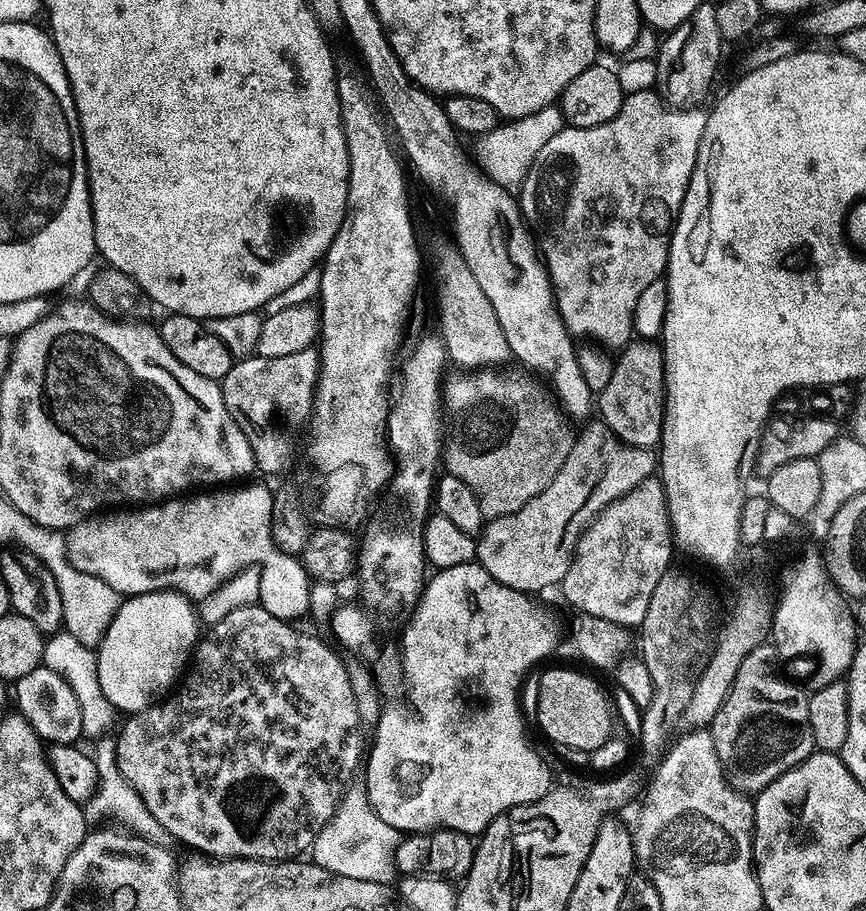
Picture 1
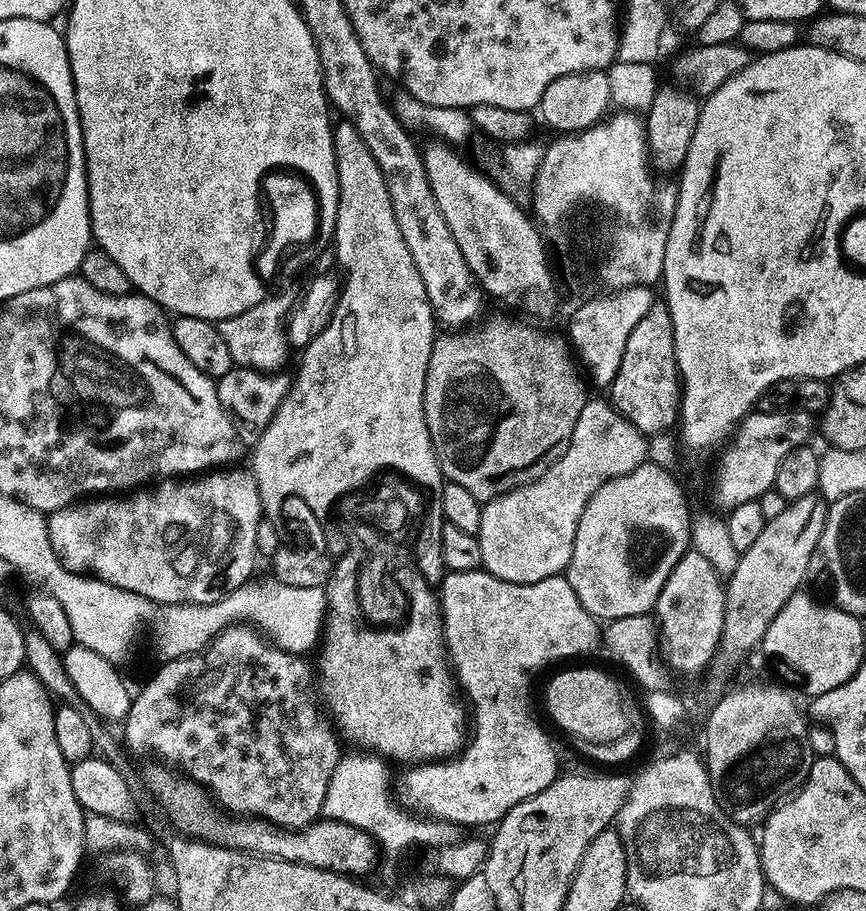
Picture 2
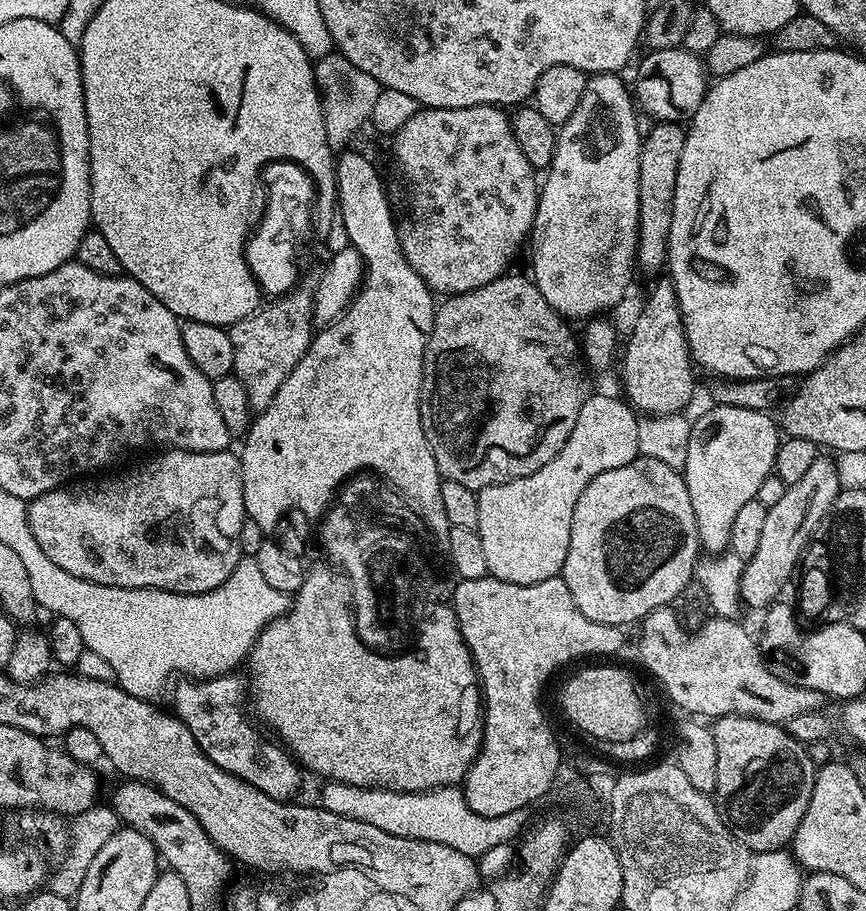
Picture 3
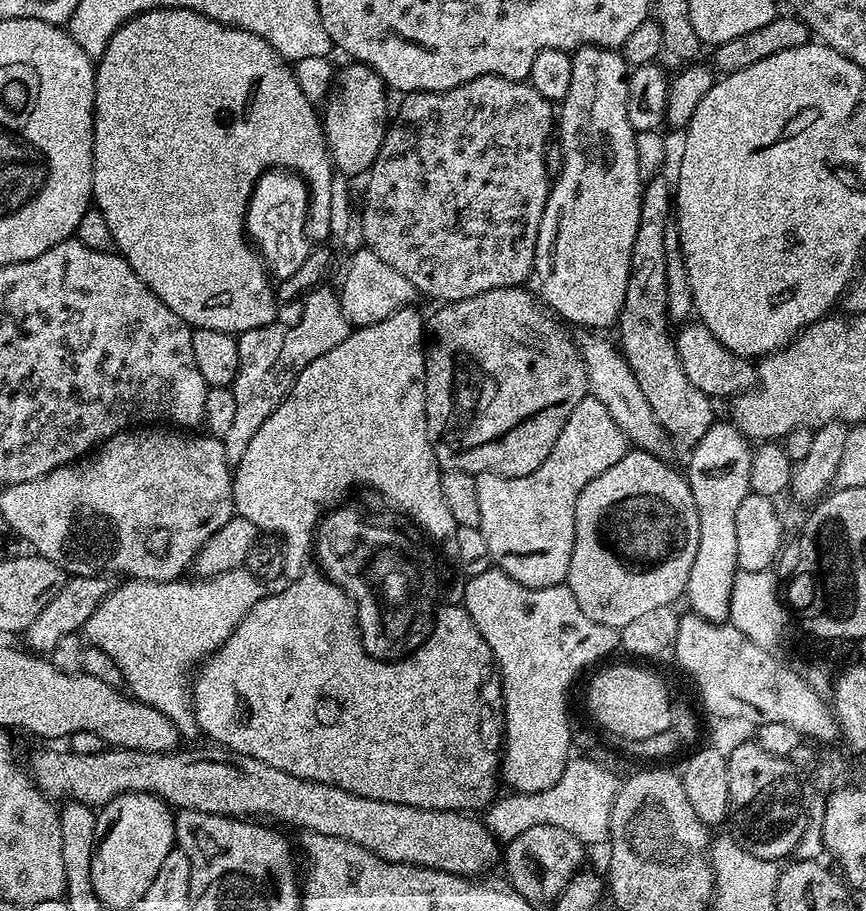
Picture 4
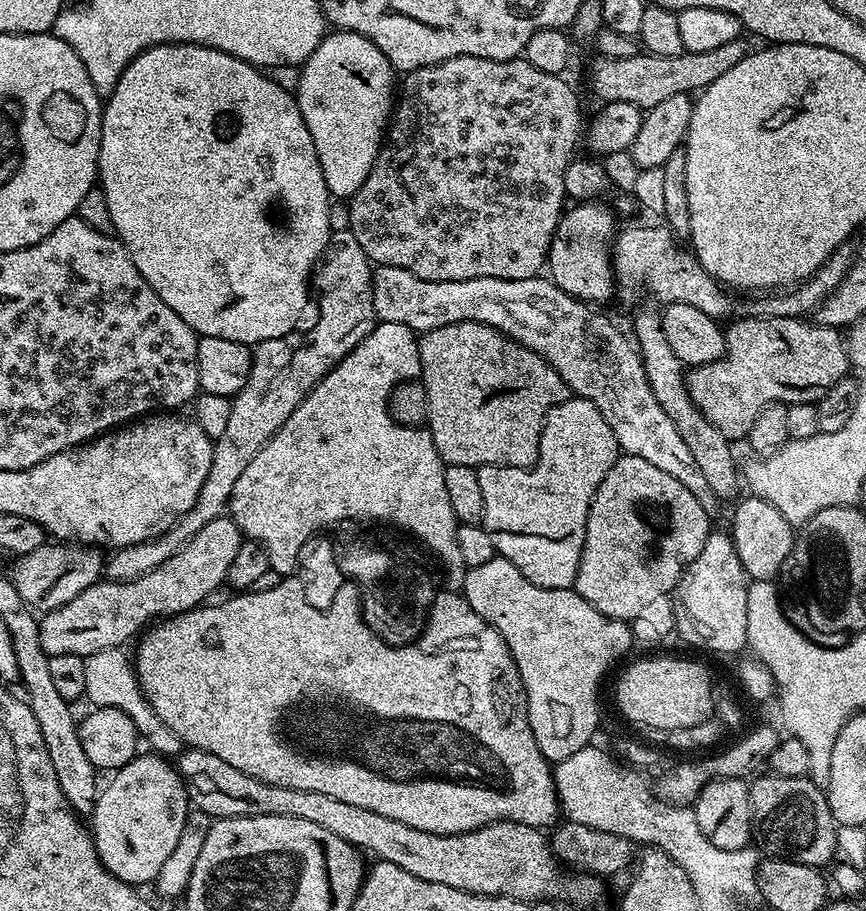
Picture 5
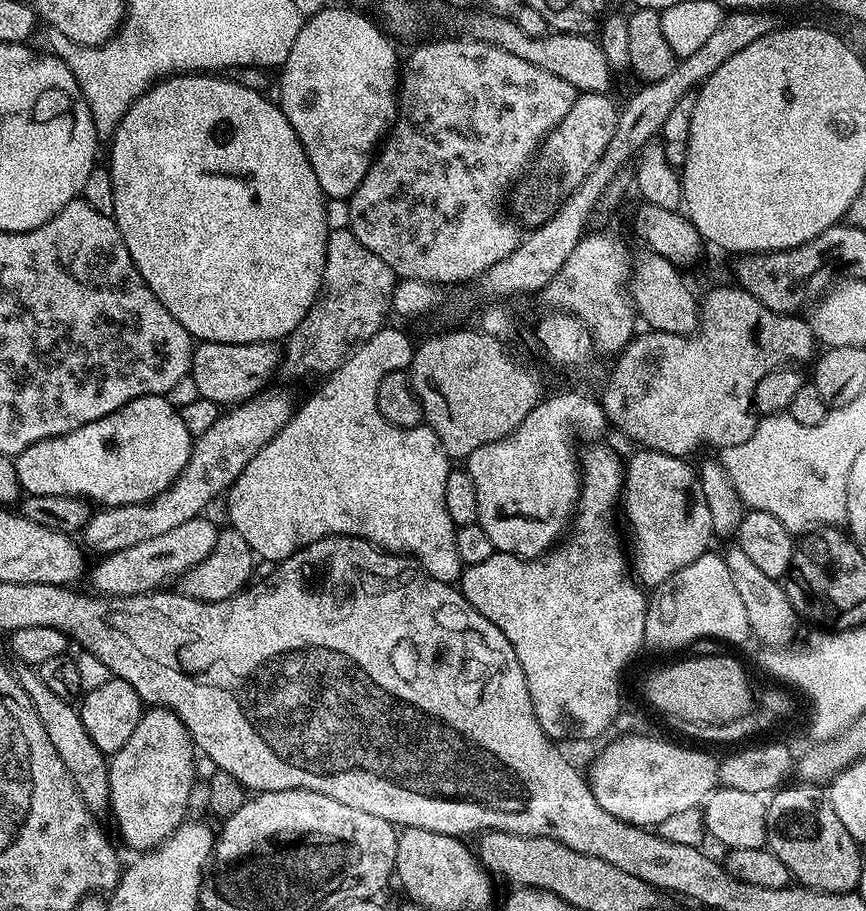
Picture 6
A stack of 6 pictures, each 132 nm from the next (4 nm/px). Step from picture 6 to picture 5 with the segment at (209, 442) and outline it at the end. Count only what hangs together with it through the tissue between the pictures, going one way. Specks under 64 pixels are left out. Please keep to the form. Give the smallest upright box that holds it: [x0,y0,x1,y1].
[12,542,105,613]

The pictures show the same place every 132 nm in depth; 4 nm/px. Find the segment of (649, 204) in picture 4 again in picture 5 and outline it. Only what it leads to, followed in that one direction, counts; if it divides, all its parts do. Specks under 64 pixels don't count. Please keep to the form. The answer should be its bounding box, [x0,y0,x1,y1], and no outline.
[632,308,736,502]

